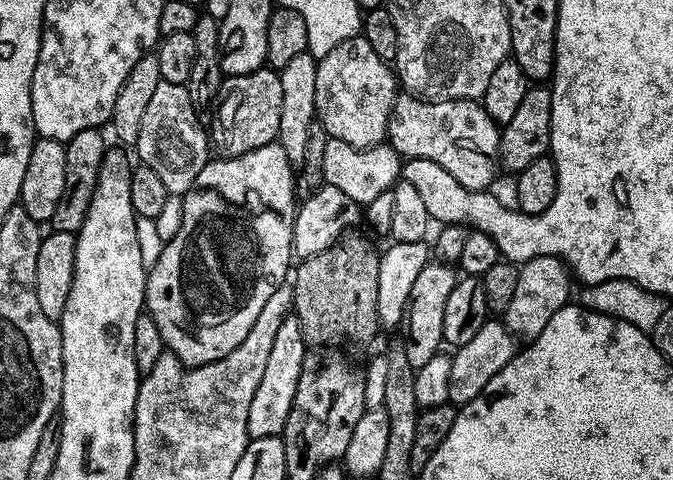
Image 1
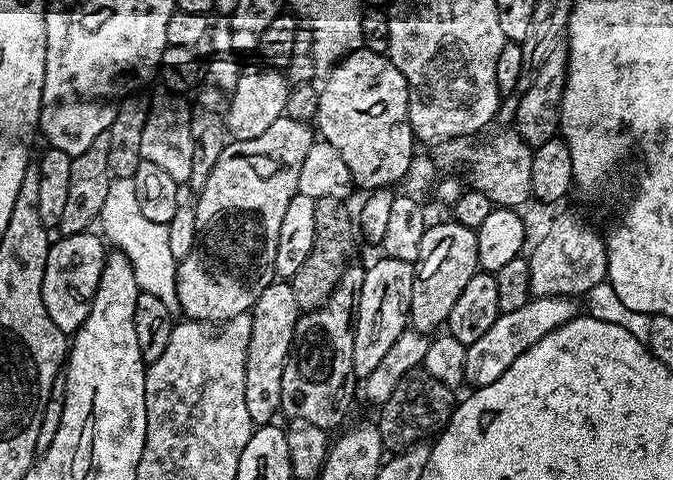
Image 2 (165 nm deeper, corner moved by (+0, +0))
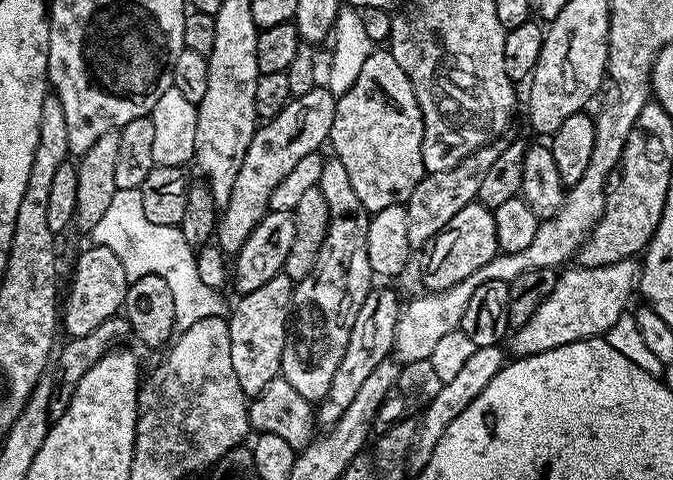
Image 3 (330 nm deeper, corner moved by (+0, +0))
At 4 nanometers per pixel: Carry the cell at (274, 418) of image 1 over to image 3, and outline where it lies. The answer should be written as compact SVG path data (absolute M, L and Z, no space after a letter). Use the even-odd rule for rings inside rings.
M281 274L270 278L270 282L258 286L258 290L250 290L250 294L240 296L237 299L237 304L234 304L234 314L227 317L230 330L230 362L234 366L234 378L238 378L238 386L242 386L245 397L258 396L262 390L266 390L270 381L280 376L282 350L288 337L288 325L292 310L293 287L294 281L289 276Z

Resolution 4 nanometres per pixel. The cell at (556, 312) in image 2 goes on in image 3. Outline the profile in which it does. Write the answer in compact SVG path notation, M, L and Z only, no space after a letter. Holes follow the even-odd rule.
M635 259L619 260L608 266L594 266L593 268L582 268L579 266L568 266L563 269L556 277L554 290L550 290L550 298L534 310L534 318L526 322L526 326L515 329L510 336L512 348L516 351L517 357L533 356L546 350L554 350L558 346L566 346L570 342L579 340L589 340L595 336L603 337L618 322L620 316L625 315L628 299L632 292L638 288L638 264Z

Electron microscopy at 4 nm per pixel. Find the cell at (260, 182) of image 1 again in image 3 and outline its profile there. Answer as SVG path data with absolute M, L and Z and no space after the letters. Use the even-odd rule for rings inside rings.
M317 86L301 97L293 96L273 120L257 127L250 150L246 150L246 158L242 158L234 190L216 222L214 236L223 253L235 254L246 238L250 238L254 226L258 226L258 222L262 222L264 215L270 211L269 194L278 182L282 182L282 178L286 178L286 174L290 174L290 170L294 170L294 166L298 166L298 158L306 158L306 154L320 152L325 147L334 122L336 101L337 97L327 86Z

